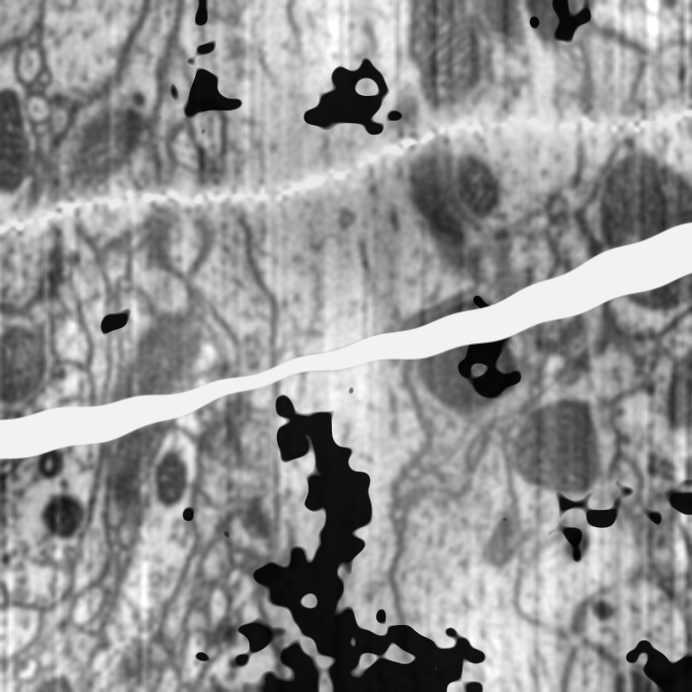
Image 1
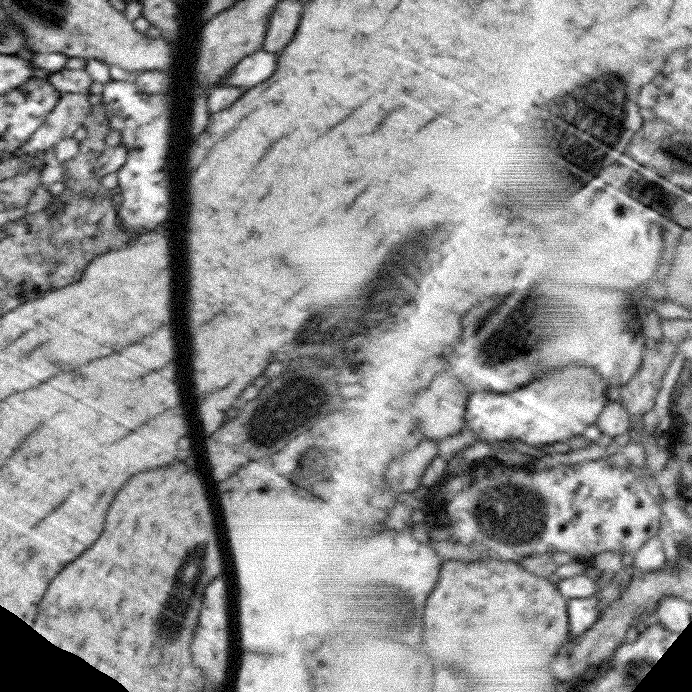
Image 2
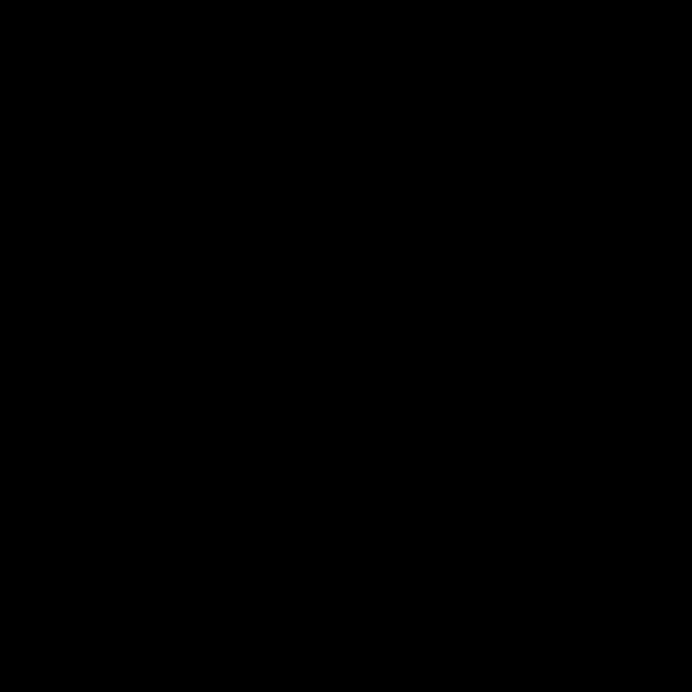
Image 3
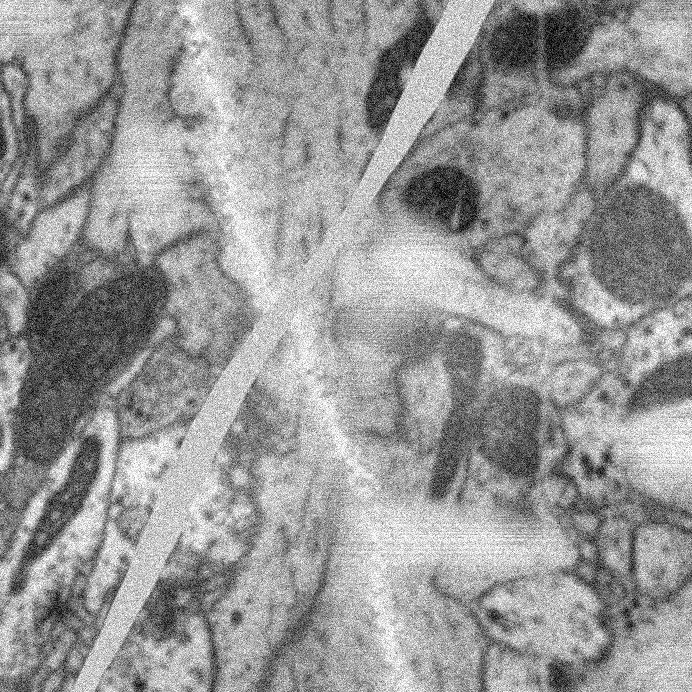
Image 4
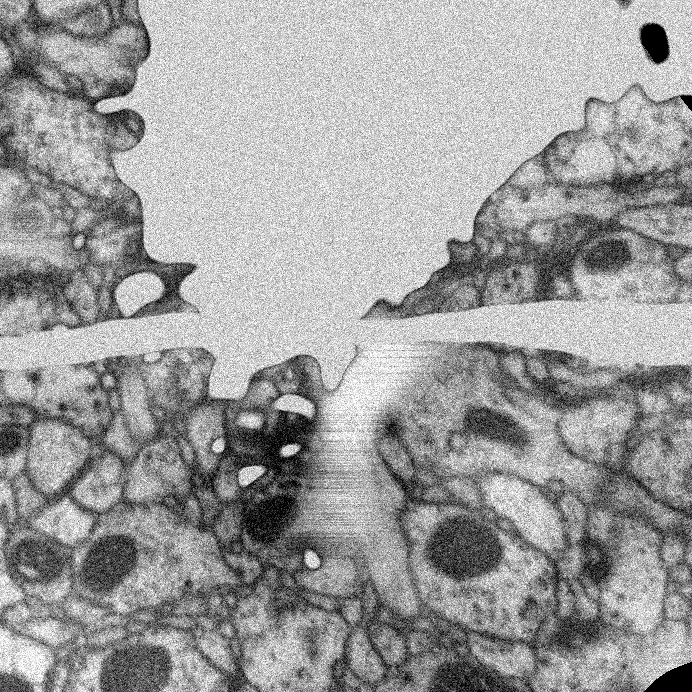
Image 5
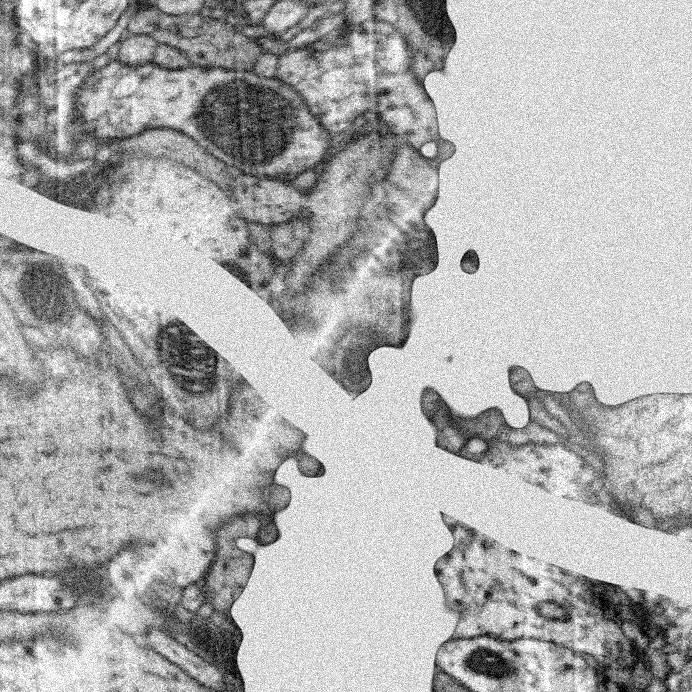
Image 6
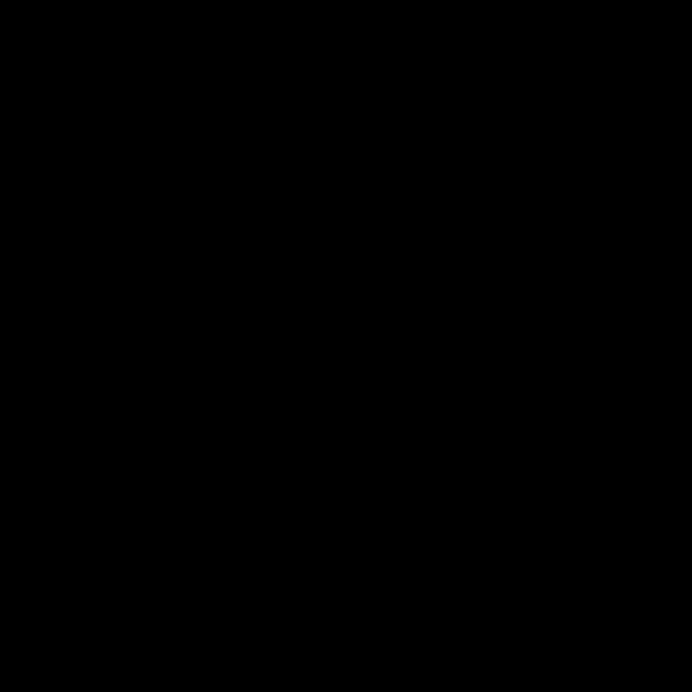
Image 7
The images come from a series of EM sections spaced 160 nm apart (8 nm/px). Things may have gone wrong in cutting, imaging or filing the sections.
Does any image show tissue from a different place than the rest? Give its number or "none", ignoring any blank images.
5

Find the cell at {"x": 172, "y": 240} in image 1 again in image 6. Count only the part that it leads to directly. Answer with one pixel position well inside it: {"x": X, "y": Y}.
{"x": 233, "y": 581}

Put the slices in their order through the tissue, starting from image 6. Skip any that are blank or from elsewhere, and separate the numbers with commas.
6, 4, 1, 2

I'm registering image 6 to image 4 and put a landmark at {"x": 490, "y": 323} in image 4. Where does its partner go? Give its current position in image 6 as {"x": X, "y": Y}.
{"x": 352, "y": 253}

